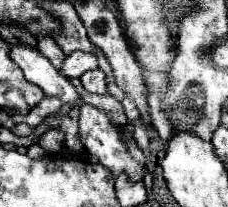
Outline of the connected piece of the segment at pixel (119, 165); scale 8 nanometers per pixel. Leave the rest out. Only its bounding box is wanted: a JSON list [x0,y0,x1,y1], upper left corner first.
[80,105,144,181]

